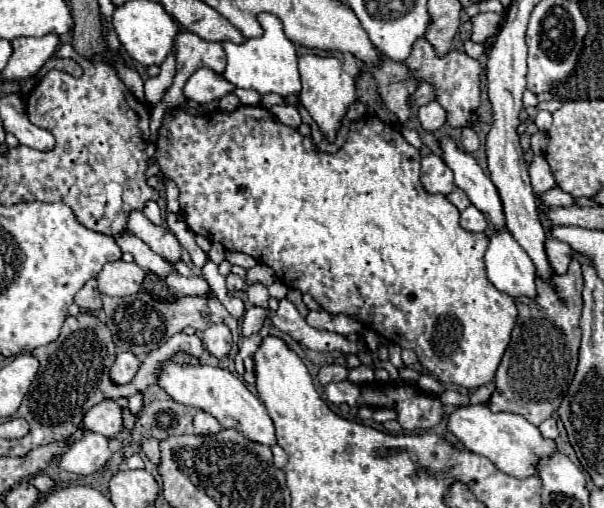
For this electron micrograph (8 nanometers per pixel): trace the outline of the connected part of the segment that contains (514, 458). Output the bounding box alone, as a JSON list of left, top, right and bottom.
[448,405,556,477]

